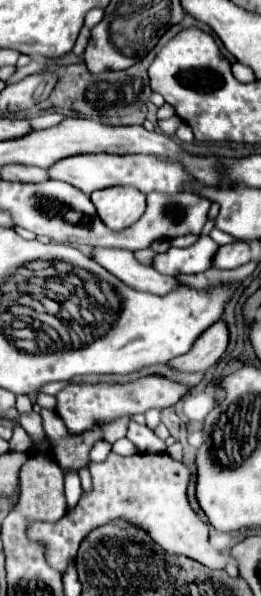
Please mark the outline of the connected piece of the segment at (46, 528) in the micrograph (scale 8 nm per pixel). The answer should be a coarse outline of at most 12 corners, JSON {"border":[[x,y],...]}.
{"border":[[110,453],[92,491],[30,541],[66,573],[82,539],[122,517],[154,543],[222,569],[170,455]]}

